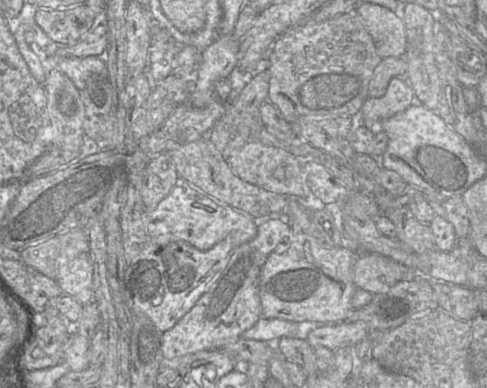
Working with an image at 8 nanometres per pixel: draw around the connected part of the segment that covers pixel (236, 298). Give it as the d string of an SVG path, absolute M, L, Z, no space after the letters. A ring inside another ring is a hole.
M270 216L259 221L256 237L233 249L224 269L214 277L194 307L173 328L162 334L163 358L173 359L199 351L221 350L225 345L236 341L242 337L246 330L253 327L262 317L259 294L261 270L272 252L283 253L289 248L290 238L291 226L283 216Z

